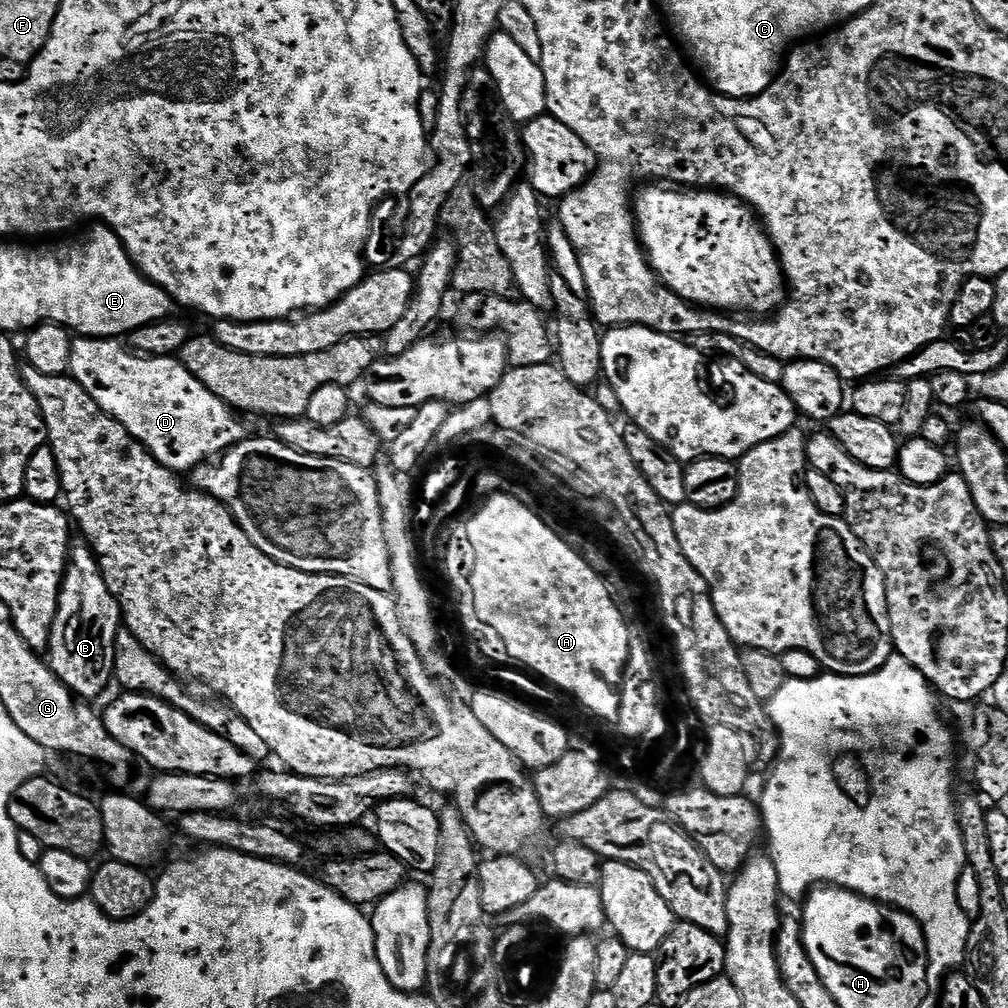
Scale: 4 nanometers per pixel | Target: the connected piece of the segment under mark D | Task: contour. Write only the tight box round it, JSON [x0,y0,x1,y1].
[68,336,250,473]

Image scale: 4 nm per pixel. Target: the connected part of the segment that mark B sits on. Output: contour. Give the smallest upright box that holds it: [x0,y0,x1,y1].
[46,542,122,700]

